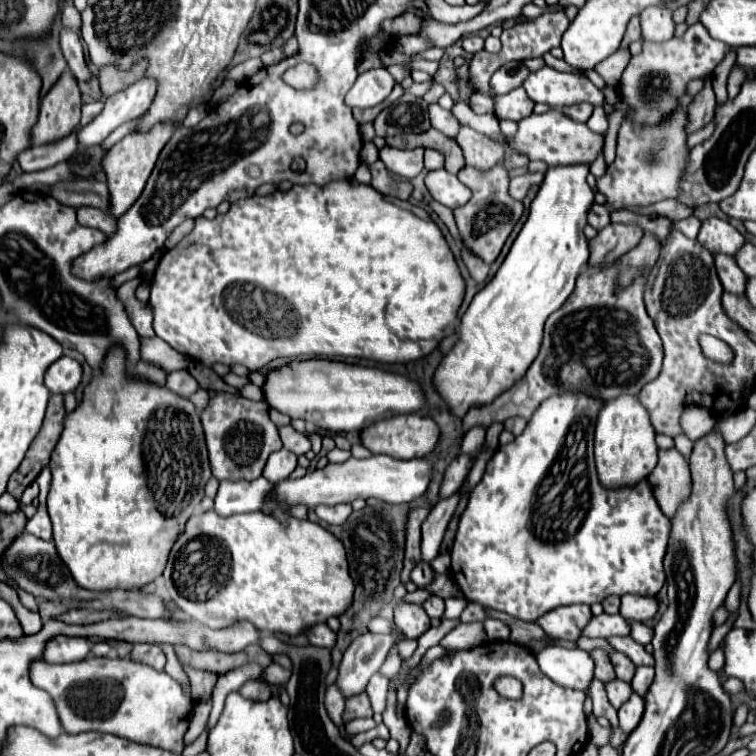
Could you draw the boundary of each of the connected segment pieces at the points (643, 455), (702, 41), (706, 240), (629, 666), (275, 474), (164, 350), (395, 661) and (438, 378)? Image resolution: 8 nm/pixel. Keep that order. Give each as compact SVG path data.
M618 396L608 400L598 414L594 434L594 456L600 484L604 488L632 488L656 468L658 446L654 442L656 430L650 424L646 408L642 408L638 396Z
M702 22L688 26L682 38L672 38L662 44L644 44L642 54L632 56L620 78L620 98L632 106L628 116L642 124L656 124L656 120L664 120L666 114L680 106L678 98L686 94L686 84L694 78L710 76L726 52L728 46L714 40Z
M710 218L702 222L698 242L712 254L736 256L738 250L744 246L744 236L736 228L732 228L726 220Z
M582 636L582 638L578 640L578 648L580 648L580 646L600 646L600 648L610 656L610 662L614 664L616 676L618 676L620 680L624 680L624 682L630 682L630 680L632 680L636 666L632 664L630 658L626 658L626 654L614 650L604 638L586 638L586 636Z
M282 448L274 454L270 454L268 462L266 462L266 468L264 468L264 478L272 484L278 484L282 480L286 480L296 468L296 454L292 454L290 450Z
M154 336L154 338L140 338L140 360L154 362L154 364L162 366L166 372L188 368L188 360L180 352L174 352L158 336Z
M396 644L393 645L392 648L390 649L387 659L379 671L382 675L386 676L388 679L393 678L398 673L403 661L399 656L397 649L395 647Z
M582 164L548 168L540 190L530 204L528 220L514 240L504 264L494 274L494 278L472 298L468 310L464 312L460 320L460 338L438 364L432 380L436 392L448 404L452 416L464 418L470 408L478 404L490 404L490 400L498 398L514 382L522 380L522 376L538 356L546 318L566 302L566 298L574 290L580 270L590 256L586 236L582 232L582 228L586 226L586 212L594 202L594 192L586 182L588 172L588 166Z

